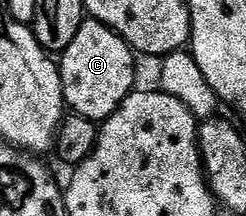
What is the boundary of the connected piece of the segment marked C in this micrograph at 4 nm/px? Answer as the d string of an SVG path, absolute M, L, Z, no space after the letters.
M93 18L83 19L76 38L60 53L58 73L67 109L75 116L83 116L95 122L107 120L135 91L134 59L136 53L108 26Z

